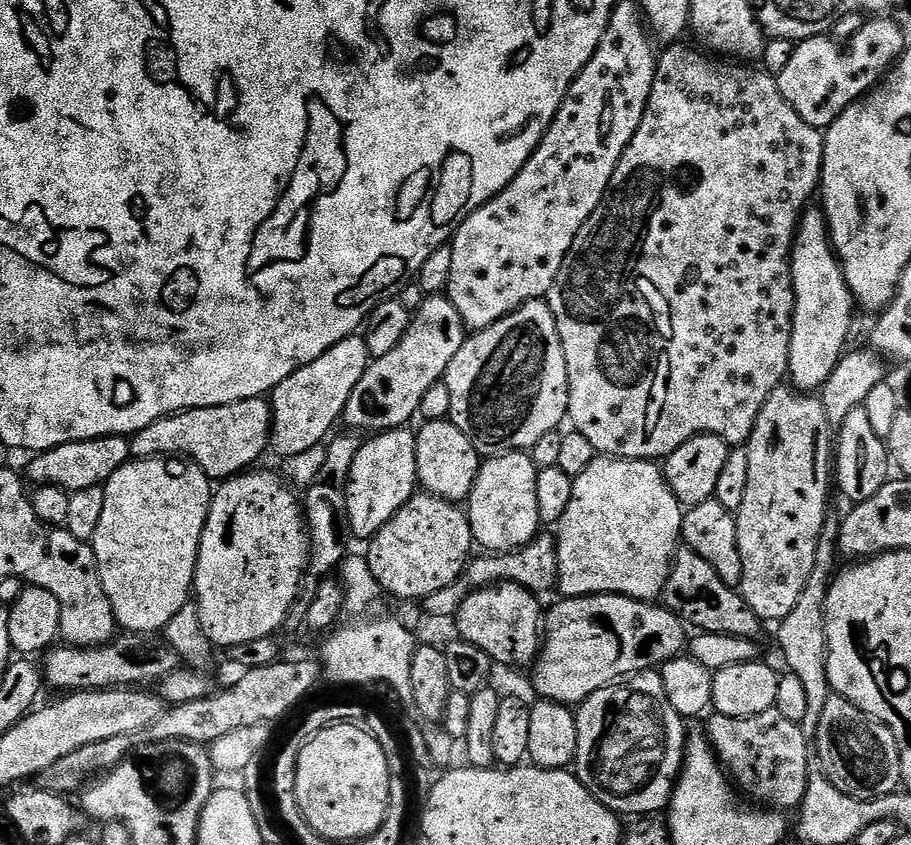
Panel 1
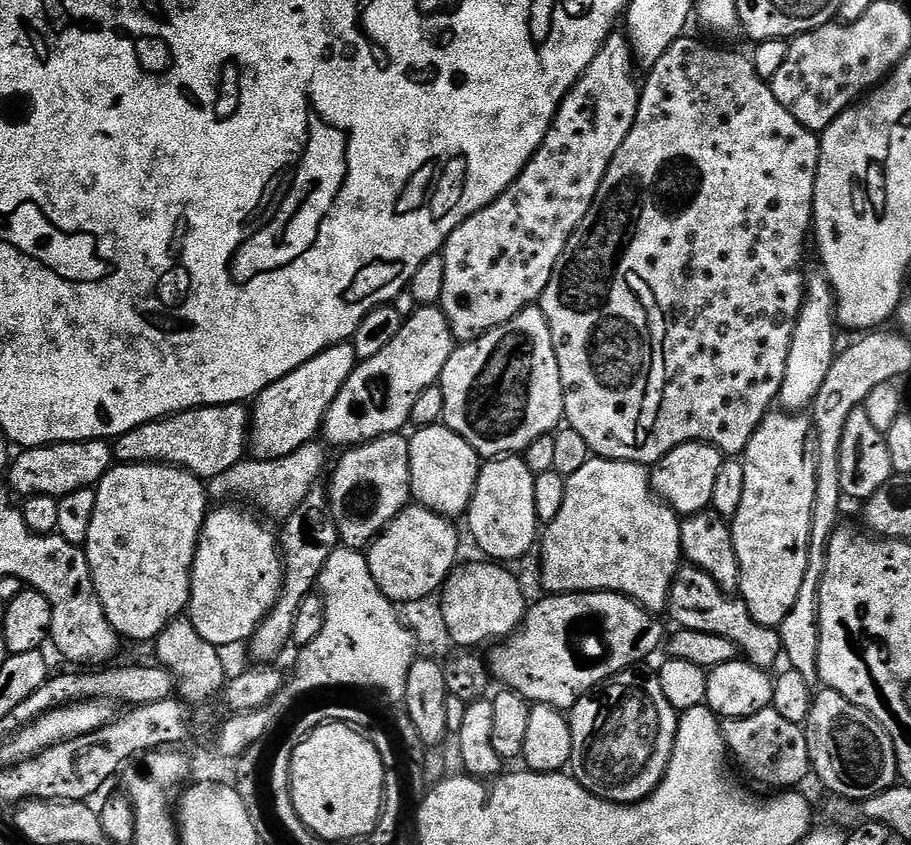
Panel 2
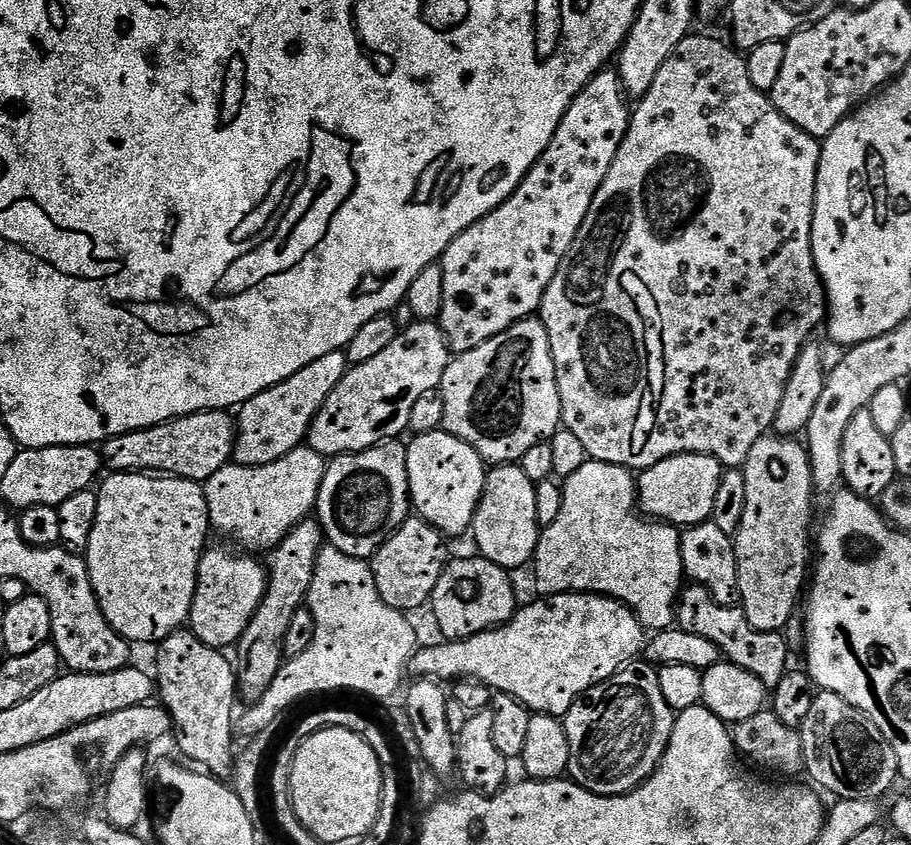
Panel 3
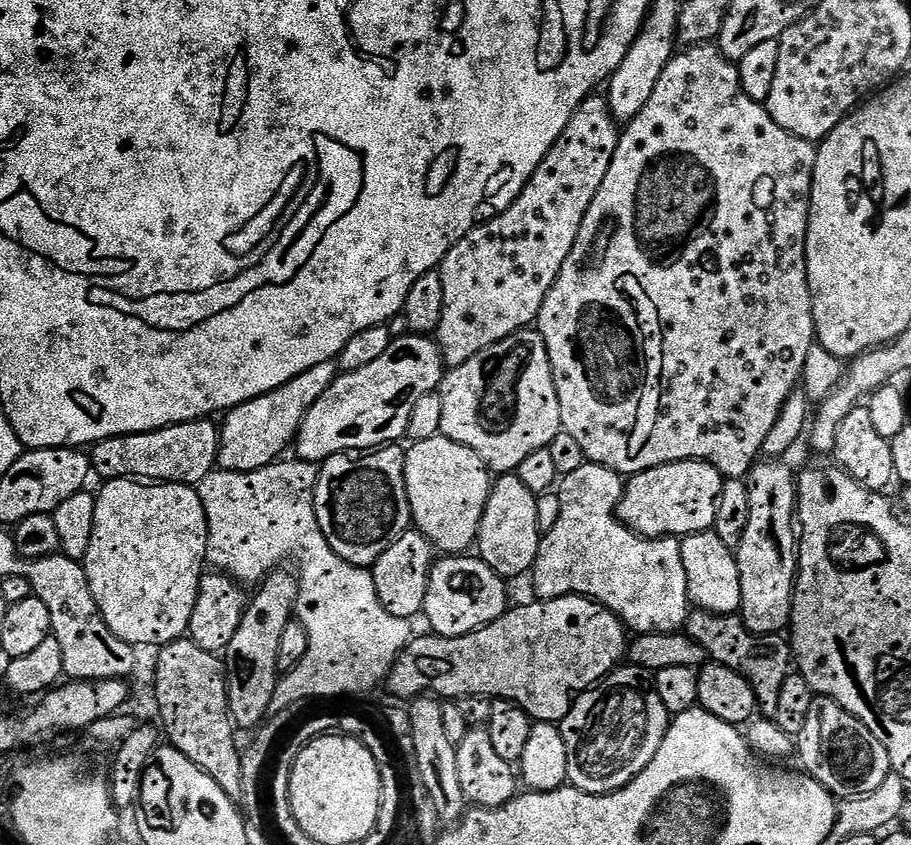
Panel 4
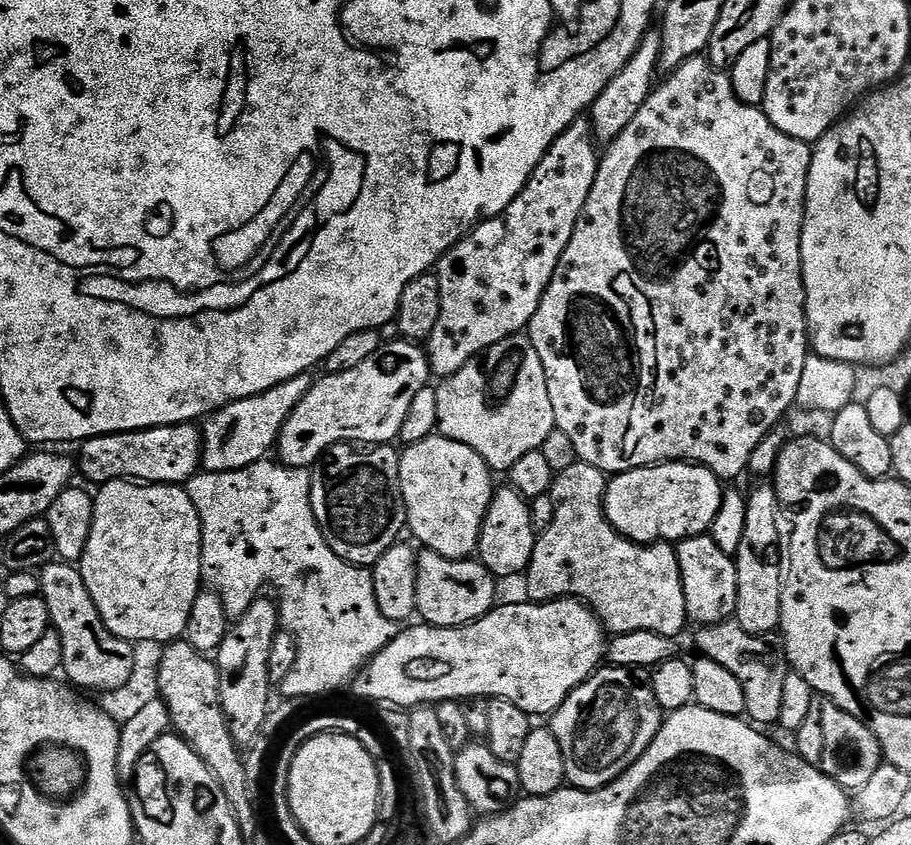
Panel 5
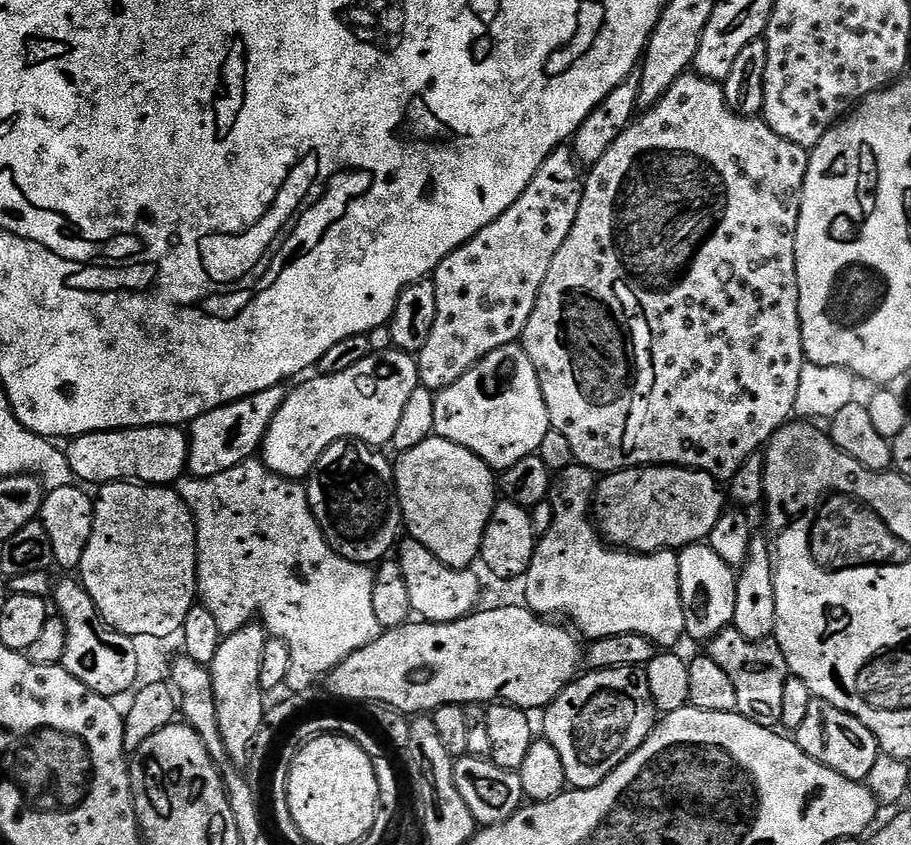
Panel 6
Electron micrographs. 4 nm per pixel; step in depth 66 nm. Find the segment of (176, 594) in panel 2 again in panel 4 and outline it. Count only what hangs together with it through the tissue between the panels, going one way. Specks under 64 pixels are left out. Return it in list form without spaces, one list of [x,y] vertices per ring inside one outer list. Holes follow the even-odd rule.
[[[135,478],[122,480],[109,480],[103,485],[101,492],[95,493],[96,509],[94,510],[94,534],[90,538],[90,550],[86,550],[83,558],[84,573],[90,594],[110,630],[118,634],[128,644],[141,646],[140,644],[156,644],[163,646],[181,639],[187,633],[190,614],[194,614],[194,602],[198,598],[200,589],[200,577],[206,571],[208,558],[208,523],[206,522],[206,510],[202,506],[202,498],[199,491],[190,484],[174,484],[171,482],[141,482]]]

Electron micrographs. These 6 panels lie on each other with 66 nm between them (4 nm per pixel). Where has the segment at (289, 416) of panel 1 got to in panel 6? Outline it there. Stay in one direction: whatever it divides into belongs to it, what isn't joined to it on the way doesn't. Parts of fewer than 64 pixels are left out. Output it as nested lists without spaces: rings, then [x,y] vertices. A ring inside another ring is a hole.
[[[283,387],[262,390],[244,400],[235,400],[233,404],[210,410],[191,421],[188,472],[198,478],[210,478],[238,466],[243,460],[253,459],[261,451],[266,430],[274,414],[278,414],[285,395]]]

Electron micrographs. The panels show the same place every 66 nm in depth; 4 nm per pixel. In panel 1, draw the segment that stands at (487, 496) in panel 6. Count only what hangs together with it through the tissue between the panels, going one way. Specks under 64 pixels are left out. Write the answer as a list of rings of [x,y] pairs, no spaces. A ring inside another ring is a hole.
[[[451,419],[429,420],[421,425],[416,432],[416,479],[419,487],[429,496],[453,502],[467,501],[480,472],[481,453],[477,452],[470,438],[452,424]]]

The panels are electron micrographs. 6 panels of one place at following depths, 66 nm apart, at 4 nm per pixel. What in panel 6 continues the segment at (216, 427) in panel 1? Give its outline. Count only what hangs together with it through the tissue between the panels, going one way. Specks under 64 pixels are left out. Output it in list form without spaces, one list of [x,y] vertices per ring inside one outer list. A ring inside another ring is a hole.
[[[159,424],[149,428],[119,428],[75,437],[66,448],[73,477],[81,485],[147,484],[172,486],[188,472],[190,436],[183,427]]]

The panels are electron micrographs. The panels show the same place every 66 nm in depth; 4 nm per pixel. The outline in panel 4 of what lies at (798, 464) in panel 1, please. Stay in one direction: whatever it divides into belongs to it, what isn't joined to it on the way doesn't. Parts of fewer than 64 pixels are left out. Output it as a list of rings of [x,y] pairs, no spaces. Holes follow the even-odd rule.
[[[764,458],[753,464],[746,479],[750,492],[750,522],[746,522],[746,534],[742,534],[740,547],[734,552],[742,578],[742,602],[738,615],[754,634],[775,636],[783,633],[792,619],[792,592],[796,588],[798,567],[798,528],[794,523],[797,519],[797,477],[794,472],[792,476],[791,470],[779,459]]]

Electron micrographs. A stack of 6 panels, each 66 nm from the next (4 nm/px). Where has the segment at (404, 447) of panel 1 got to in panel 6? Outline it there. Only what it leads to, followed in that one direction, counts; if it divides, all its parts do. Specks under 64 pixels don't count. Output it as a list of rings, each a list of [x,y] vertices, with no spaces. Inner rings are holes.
[[[337,440],[321,454],[306,484],[312,513],[328,545],[339,556],[369,566],[379,565],[397,547],[402,532],[394,464],[380,452],[363,442]]]

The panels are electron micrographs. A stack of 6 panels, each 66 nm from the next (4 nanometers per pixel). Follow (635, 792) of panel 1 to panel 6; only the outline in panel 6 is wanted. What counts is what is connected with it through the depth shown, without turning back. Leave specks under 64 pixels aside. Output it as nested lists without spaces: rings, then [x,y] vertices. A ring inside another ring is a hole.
[[[602,668],[588,670],[561,690],[558,698],[543,709],[543,739],[558,750],[562,758],[562,770],[566,770],[568,784],[573,789],[598,786],[627,756],[634,754],[658,723],[656,704],[652,701],[650,686],[646,682],[644,668]]]

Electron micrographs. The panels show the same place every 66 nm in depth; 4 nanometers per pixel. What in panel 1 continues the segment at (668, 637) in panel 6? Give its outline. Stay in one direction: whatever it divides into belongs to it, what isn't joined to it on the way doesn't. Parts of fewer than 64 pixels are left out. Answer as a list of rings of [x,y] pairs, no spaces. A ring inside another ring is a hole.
[[[597,455],[573,479],[570,506],[566,506],[566,514],[562,514],[554,532],[559,595],[571,598],[611,594],[659,601],[682,540],[680,527],[685,511],[657,461]]]

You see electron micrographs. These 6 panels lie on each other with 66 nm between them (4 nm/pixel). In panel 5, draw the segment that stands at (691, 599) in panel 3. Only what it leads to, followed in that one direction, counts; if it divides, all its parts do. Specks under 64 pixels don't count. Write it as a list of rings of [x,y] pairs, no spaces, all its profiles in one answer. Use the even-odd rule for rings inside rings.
[[[735,618],[717,624],[701,624],[695,631],[699,655],[718,662],[718,666],[726,666],[726,670],[730,670],[730,674],[742,682],[742,694],[746,694],[747,719],[756,726],[775,725],[782,714],[782,690],[786,687],[790,671],[783,647],[768,636],[742,630]]]

